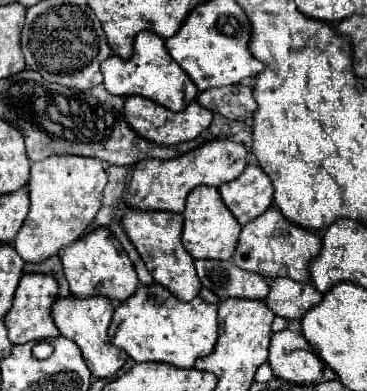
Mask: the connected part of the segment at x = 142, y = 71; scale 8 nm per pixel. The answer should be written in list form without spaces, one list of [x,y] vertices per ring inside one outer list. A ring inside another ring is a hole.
[[[140,32],[136,36],[134,54],[130,60],[110,56],[106,62],[102,62],[102,74],[104,74],[104,86],[110,94],[114,94],[114,96],[144,96],[172,112],[182,112],[192,100],[196,100],[196,94],[198,94],[196,84],[172,60],[172,56],[168,54],[168,50],[164,46],[164,40],[154,32]]]

